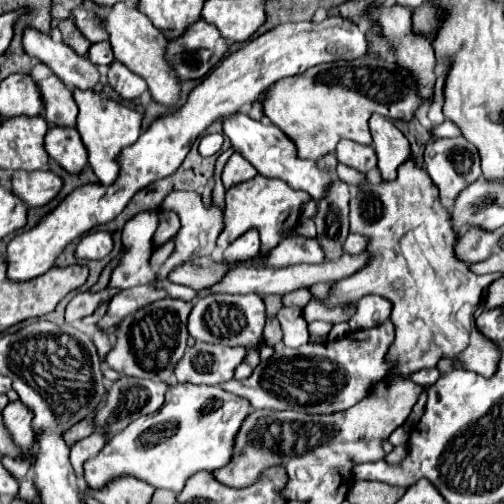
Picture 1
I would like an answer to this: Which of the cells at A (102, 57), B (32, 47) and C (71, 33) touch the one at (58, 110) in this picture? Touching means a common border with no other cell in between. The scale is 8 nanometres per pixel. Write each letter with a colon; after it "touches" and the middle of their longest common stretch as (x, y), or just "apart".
A: apart
B: touches (62, 82)
C: apart

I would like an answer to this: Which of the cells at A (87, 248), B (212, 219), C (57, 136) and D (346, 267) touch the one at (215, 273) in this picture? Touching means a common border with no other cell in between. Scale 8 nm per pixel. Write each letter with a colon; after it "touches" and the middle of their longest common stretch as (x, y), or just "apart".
A: apart
B: touches (186, 262)
C: apart
D: touches (216, 281)

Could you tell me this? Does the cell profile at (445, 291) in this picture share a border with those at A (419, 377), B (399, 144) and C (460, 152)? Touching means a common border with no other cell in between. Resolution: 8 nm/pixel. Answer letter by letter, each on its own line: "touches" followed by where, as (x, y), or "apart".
A: touches (421, 369)
B: touches (396, 171)
C: touches (433, 184)

